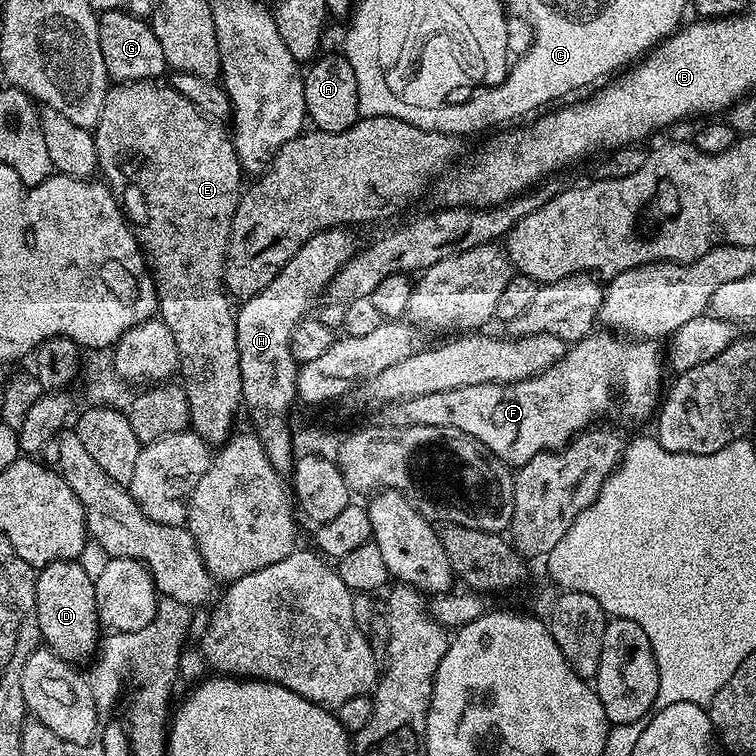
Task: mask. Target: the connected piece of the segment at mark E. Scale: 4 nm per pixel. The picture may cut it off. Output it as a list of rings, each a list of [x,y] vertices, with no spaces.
[[[155,79],[113,83],[106,94],[106,102],[102,102],[102,118],[98,118],[94,129],[96,162],[99,171],[104,171],[103,179],[116,190],[126,187],[129,180],[144,195],[148,221],[138,228],[138,239],[152,273],[152,283],[156,286],[158,316],[170,334],[174,334],[178,346],[178,376],[190,402],[191,431],[197,432],[210,446],[228,443],[243,398],[235,334],[237,313],[224,287],[230,222],[240,201],[242,169],[231,135],[220,128],[223,127],[217,121],[205,116],[178,94],[171,83]]]

